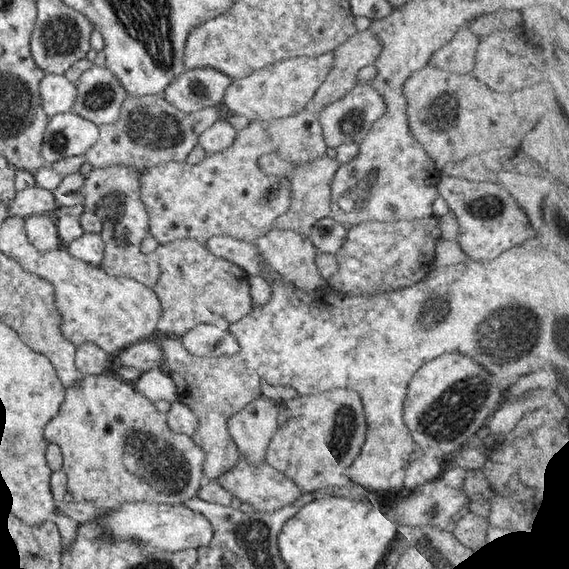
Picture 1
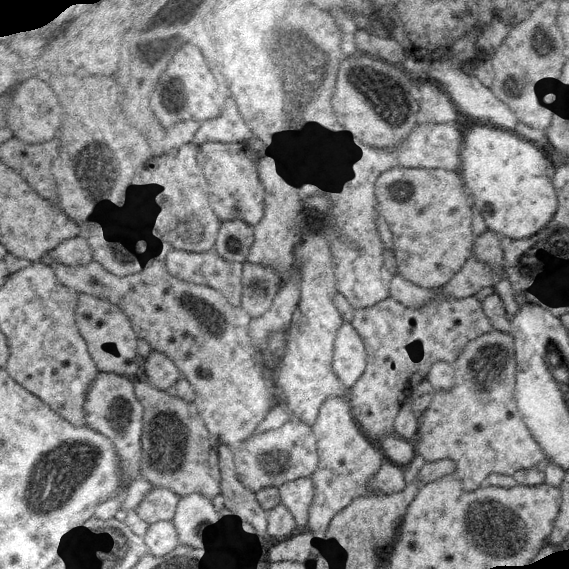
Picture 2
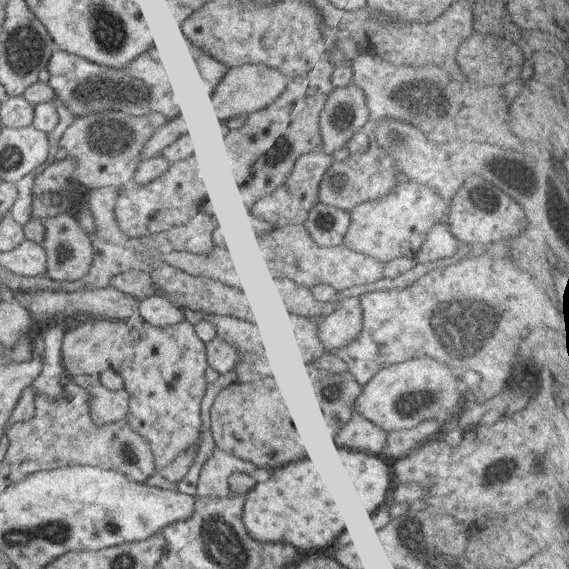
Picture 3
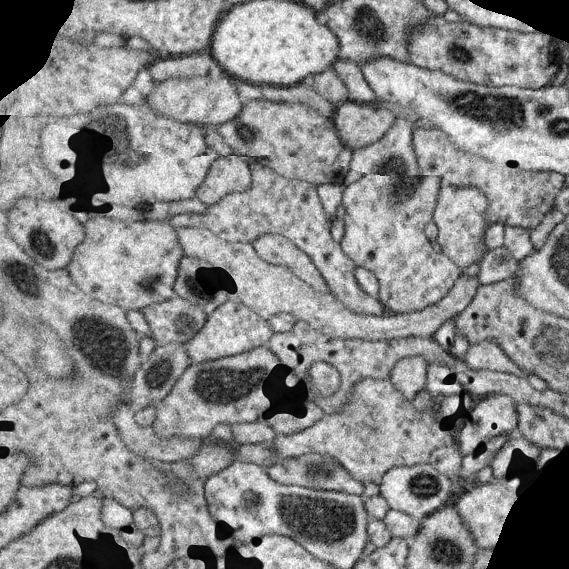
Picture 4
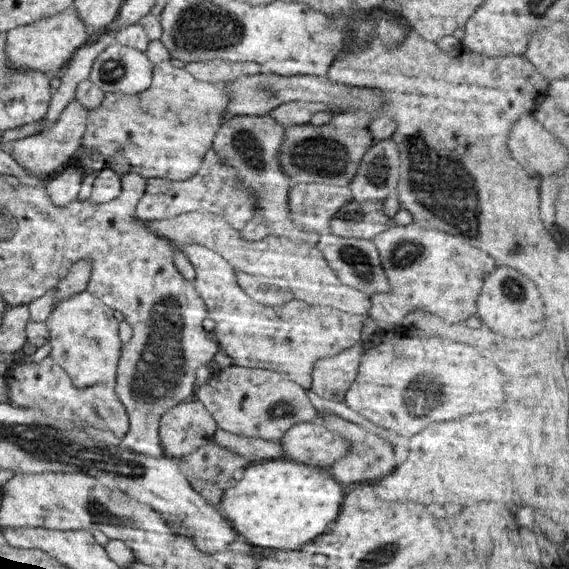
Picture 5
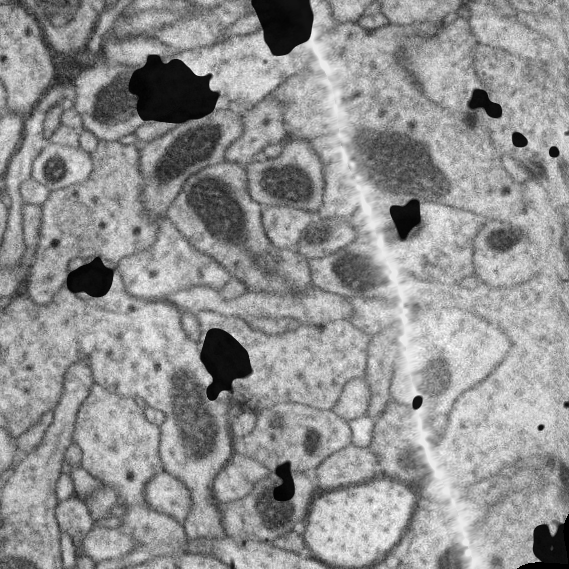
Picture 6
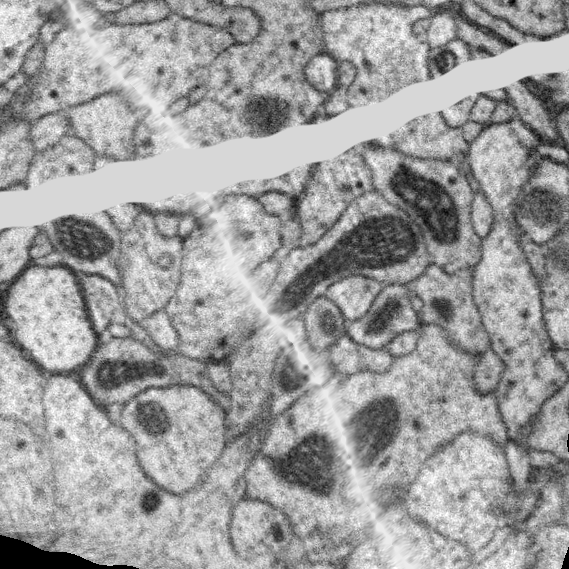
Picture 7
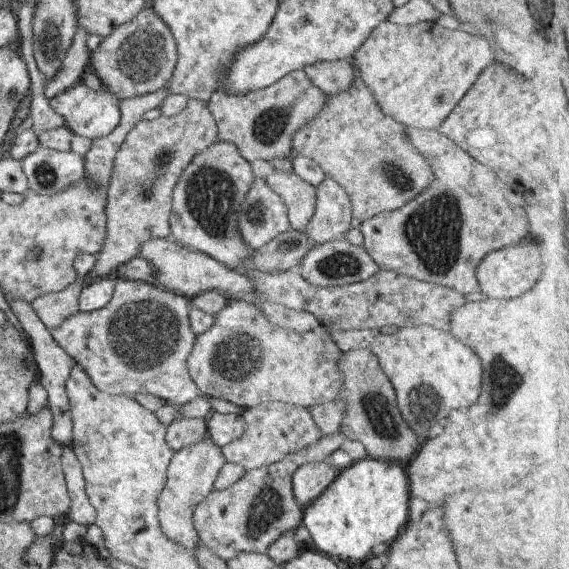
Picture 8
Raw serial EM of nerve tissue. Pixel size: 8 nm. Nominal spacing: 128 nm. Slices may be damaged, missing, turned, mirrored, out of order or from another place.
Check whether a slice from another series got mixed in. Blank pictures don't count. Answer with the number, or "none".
none

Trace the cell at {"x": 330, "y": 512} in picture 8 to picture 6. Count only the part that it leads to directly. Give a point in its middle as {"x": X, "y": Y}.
{"x": 351, "y": 528}

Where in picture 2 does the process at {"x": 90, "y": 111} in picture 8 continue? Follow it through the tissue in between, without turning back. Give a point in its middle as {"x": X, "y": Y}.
{"x": 111, "y": 408}

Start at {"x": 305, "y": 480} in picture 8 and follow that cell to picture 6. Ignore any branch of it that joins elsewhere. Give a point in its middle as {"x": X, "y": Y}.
{"x": 354, "y": 465}

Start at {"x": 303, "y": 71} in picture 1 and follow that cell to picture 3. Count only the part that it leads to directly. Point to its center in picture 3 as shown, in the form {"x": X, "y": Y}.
{"x": 246, "y": 88}

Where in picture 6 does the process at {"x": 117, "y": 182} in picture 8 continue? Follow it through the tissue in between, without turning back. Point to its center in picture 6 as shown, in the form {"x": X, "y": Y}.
{"x": 165, "y": 163}

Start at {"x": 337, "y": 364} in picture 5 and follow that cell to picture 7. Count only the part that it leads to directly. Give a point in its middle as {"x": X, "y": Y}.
{"x": 156, "y": 324}

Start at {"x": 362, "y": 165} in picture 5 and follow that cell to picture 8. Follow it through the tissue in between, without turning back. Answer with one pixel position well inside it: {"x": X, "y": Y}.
{"x": 331, "y": 219}

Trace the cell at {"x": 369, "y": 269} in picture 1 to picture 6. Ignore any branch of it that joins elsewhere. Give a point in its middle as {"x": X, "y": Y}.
{"x": 435, "y": 243}

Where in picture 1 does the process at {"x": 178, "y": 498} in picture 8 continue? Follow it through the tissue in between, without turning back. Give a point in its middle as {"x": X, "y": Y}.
{"x": 116, "y": 447}

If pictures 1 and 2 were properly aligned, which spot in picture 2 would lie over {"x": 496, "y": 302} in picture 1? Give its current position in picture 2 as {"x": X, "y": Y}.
{"x": 258, "y": 63}

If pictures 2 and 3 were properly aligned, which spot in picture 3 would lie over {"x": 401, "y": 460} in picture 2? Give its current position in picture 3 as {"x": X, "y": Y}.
{"x": 42, "y": 358}

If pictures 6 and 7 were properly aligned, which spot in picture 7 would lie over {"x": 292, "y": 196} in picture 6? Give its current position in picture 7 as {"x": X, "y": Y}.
{"x": 374, "y": 316}

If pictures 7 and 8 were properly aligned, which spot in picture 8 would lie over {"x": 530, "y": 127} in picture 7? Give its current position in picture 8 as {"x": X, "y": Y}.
{"x": 66, "y": 85}

